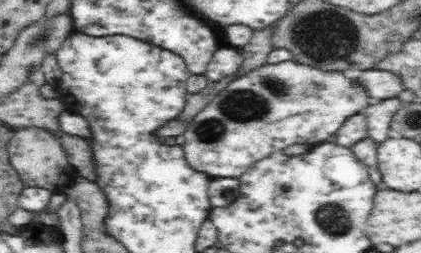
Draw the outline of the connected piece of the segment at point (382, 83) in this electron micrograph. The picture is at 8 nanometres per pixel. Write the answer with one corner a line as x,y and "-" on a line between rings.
373,68
356,74
357,79
361,79
363,86
367,88
367,92
374,102
398,98
405,91
403,76
391,71
381,71

